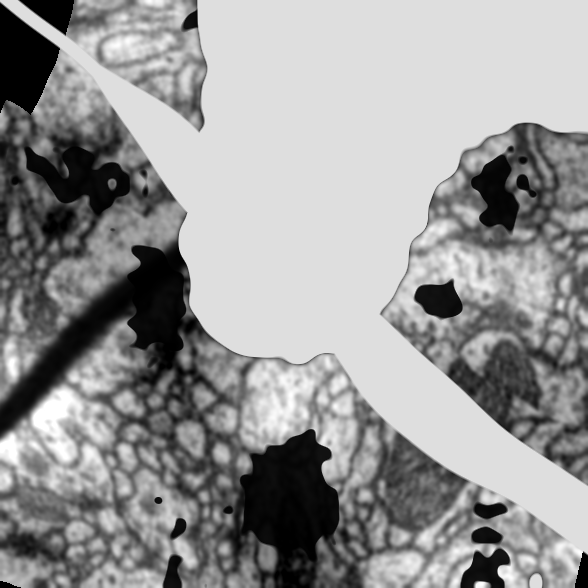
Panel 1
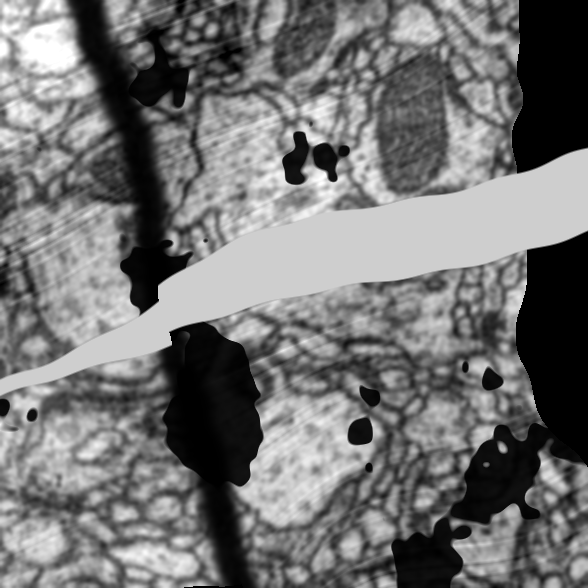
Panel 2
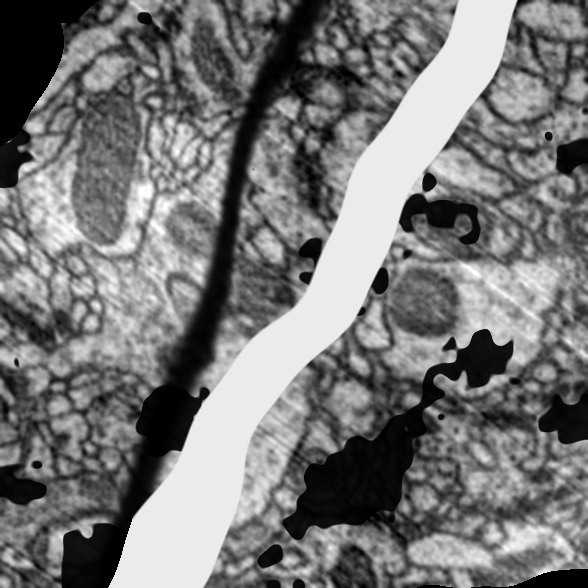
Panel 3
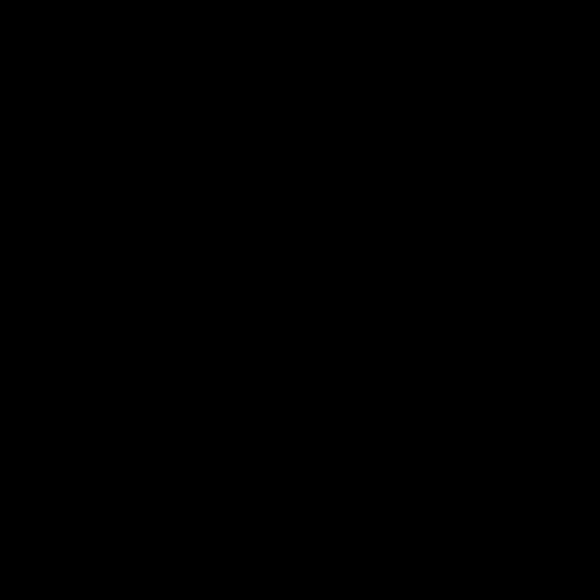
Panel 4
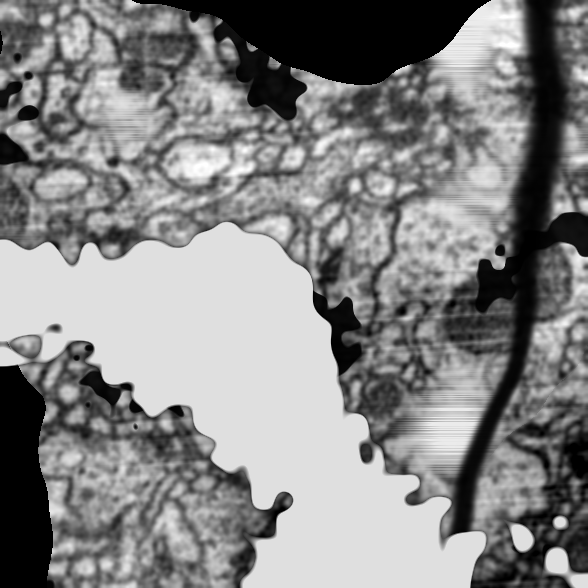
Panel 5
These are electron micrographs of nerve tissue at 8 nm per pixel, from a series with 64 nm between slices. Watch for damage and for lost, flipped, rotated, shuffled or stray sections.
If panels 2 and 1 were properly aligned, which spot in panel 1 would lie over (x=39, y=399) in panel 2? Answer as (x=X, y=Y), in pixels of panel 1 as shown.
(x=186, y=102)

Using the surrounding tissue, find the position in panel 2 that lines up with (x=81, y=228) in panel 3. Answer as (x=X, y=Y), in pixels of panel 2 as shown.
(x=437, y=176)

